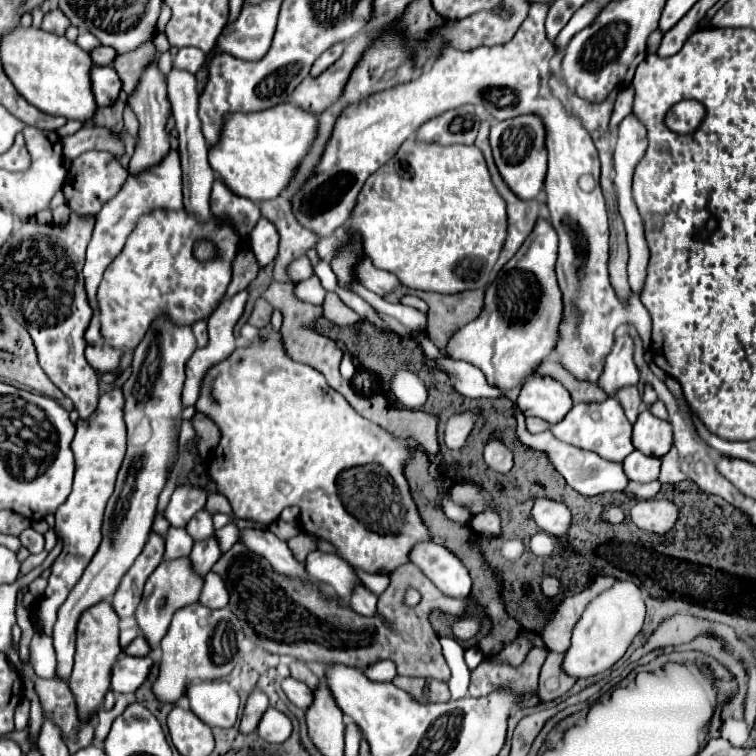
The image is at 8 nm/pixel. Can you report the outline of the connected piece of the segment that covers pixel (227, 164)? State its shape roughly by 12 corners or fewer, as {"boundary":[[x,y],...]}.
{"boundary":[[291,102],[231,114],[209,164],[235,194],[277,198],[317,114]]}

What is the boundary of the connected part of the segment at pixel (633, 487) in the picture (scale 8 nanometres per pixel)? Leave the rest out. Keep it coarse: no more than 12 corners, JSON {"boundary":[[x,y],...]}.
{"boundary":[[629,480],[625,492],[633,498],[653,498],[661,484],[657,480],[639,484]]}

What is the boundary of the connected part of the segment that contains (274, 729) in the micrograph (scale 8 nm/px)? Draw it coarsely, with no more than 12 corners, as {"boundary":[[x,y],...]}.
{"boundary":[[267,708],[257,734],[267,742],[285,742],[291,720],[277,708]]}

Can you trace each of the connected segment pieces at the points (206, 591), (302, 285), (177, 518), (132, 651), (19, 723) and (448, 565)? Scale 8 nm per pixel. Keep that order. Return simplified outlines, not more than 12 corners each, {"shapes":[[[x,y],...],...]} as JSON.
{"shapes":[[[205,574],[199,602],[213,610],[227,606],[229,592],[219,574]],[[313,276],[295,286],[295,296],[322,306],[326,296]],[[197,482],[175,488],[165,518],[187,526],[207,502]],[[143,634],[127,646],[129,656],[147,656],[147,646]],[[29,700],[15,710],[15,730],[29,724]],[[421,542],[411,562],[447,598],[467,598],[465,564],[435,542]]]}

